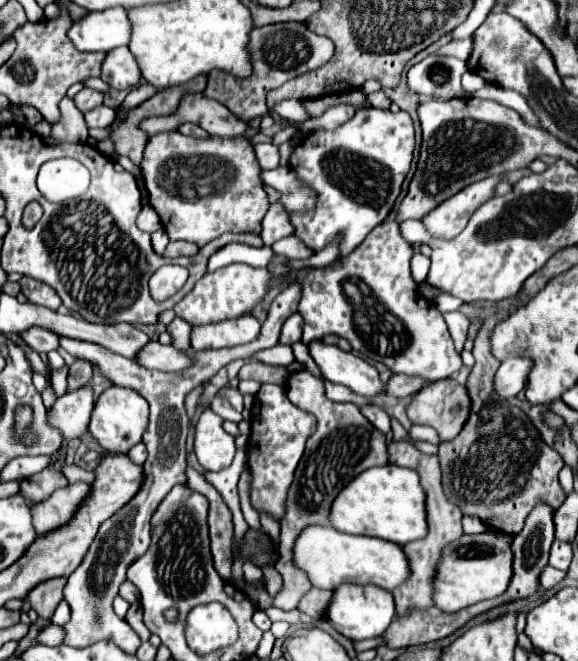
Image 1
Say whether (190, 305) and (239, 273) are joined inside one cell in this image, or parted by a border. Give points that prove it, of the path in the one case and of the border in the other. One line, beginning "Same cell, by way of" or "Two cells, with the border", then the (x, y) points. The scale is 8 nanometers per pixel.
Same cell, by way of (210, 313), (222, 307), (227, 294), (241, 274)

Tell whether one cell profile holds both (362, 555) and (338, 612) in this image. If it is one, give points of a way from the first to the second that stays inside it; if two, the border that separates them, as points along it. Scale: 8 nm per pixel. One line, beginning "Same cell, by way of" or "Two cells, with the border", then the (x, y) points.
Two cells, with the border (333, 591), (340, 588), (343, 584), (358, 584), (361, 586), (375, 585), (393, 593)

